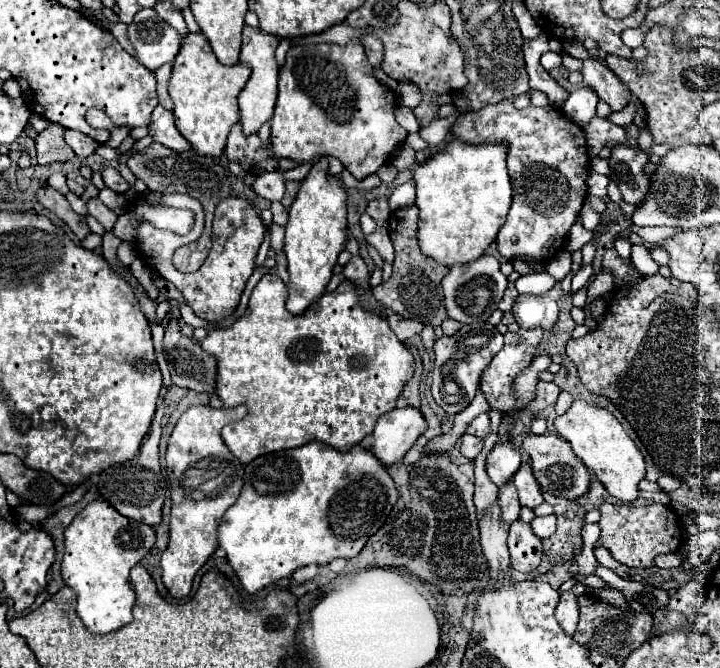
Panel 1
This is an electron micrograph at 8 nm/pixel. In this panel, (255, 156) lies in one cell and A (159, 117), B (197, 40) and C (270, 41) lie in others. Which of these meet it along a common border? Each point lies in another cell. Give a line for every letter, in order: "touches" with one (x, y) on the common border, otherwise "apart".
A: apart
B: touches (228, 135)
C: touches (243, 133)

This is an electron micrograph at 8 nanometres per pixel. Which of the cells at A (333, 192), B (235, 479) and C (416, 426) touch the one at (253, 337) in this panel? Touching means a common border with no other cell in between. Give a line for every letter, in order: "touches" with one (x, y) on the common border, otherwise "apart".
A: touches (306, 310)
B: touches (229, 423)
C: touches (379, 417)

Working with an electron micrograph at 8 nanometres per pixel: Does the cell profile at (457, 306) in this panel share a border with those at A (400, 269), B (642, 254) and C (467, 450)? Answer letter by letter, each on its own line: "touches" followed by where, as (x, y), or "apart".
A: touches (443, 293)
B: apart
C: apart

